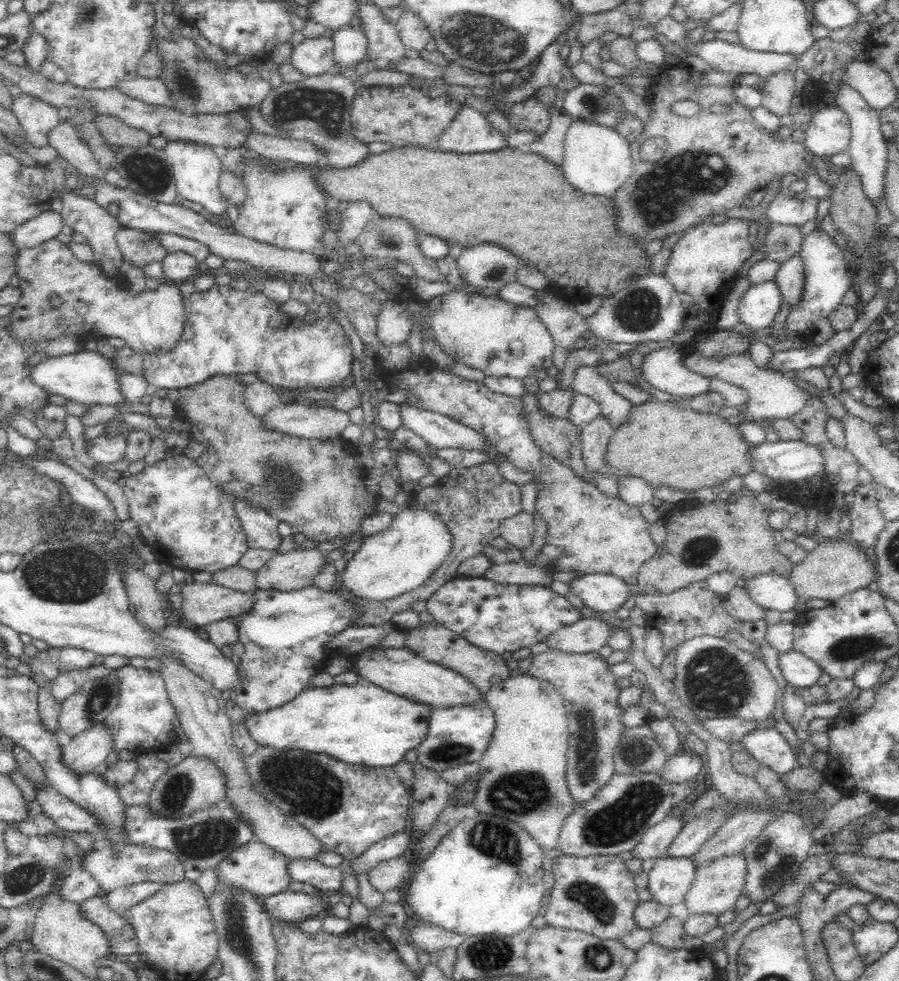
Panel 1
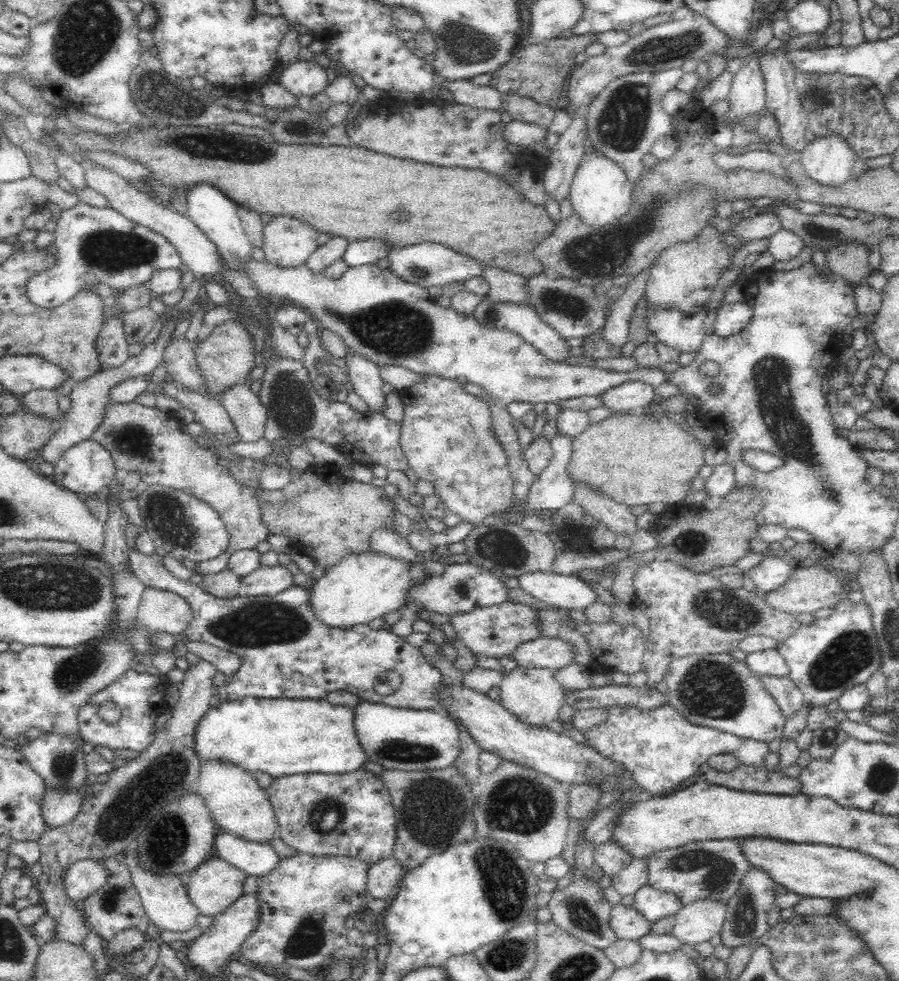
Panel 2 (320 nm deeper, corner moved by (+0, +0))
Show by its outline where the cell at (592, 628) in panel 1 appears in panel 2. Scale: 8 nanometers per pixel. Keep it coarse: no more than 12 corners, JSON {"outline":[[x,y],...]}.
{"outline":[[560,637],[518,644],[516,667],[557,671],[573,663],[572,645]]}

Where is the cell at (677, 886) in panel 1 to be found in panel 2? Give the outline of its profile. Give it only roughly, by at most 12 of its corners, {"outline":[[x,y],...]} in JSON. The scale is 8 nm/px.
{"outline":[[646,884],[632,906],[651,925],[682,908],[678,895]]}

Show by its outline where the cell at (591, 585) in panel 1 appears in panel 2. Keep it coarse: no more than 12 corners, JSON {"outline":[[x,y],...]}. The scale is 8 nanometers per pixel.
{"outline":[[536,571],[518,588],[554,609],[584,610],[598,598],[573,575]]}

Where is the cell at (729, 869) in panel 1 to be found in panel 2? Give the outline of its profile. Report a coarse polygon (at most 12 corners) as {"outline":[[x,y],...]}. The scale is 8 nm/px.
{"outline":[[695,900],[675,914],[670,936],[681,944],[720,935],[727,905]]}

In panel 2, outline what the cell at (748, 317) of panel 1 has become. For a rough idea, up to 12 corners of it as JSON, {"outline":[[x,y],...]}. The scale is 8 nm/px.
{"outline":[[744,301],[717,308],[713,333],[738,334],[752,318]]}

